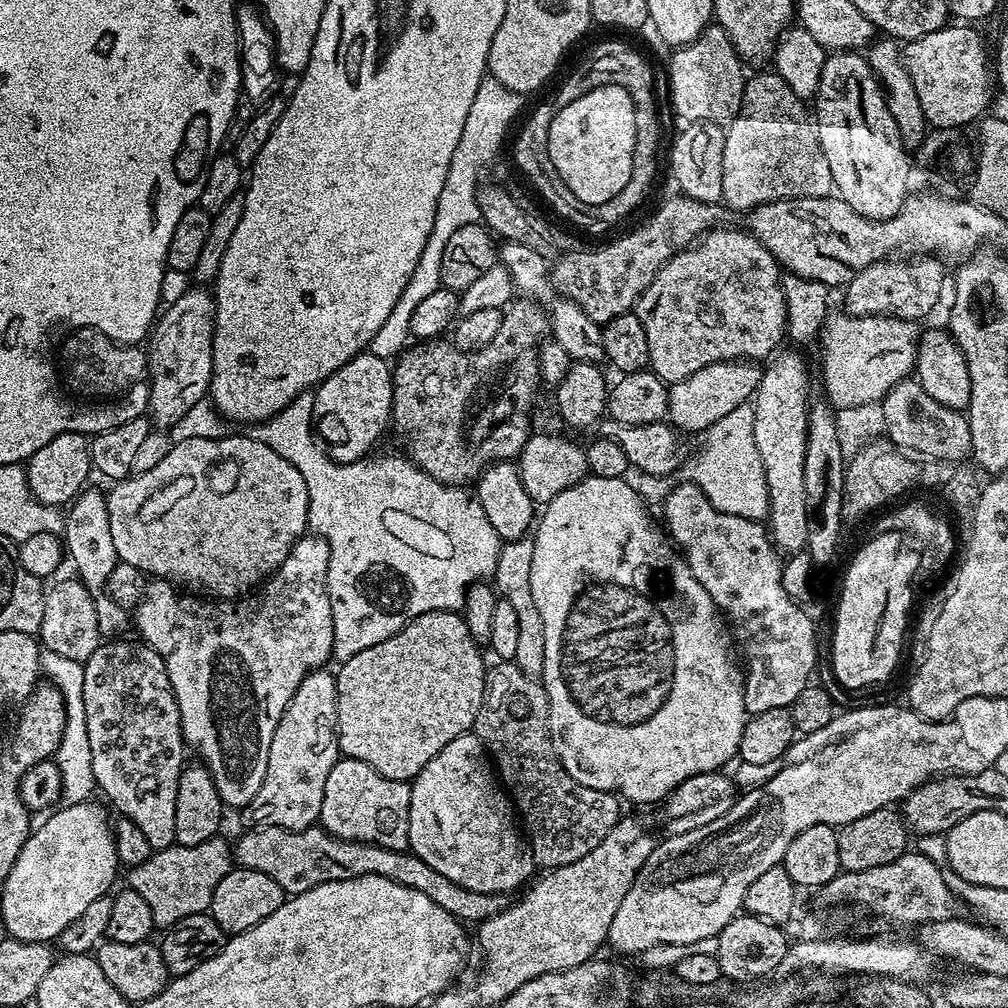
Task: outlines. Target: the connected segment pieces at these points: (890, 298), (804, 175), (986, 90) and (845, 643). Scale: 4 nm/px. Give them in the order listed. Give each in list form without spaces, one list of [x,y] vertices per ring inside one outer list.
[[[924,254],[919,258],[909,259],[907,262],[900,258],[874,262],[870,266],[866,266],[866,270],[859,272],[843,289],[845,304],[843,304],[843,307],[850,316],[896,316],[899,320],[923,322],[923,320],[935,310],[936,303],[940,300],[940,295],[942,295],[943,292],[945,295],[946,280],[944,284],[943,266],[945,267],[945,265],[932,254]]]
[[[775,71],[760,72],[757,76],[749,75],[744,85],[744,97],[738,114],[727,125],[722,146],[722,200],[732,208],[751,210],[760,204],[769,204],[775,200],[793,200],[799,196],[818,198],[831,196],[832,175],[830,166],[822,154],[822,146],[818,142],[816,125],[810,119],[805,101],[799,100],[786,86],[781,76]]]
[[[952,22],[934,30],[934,34],[922,34],[922,38],[903,45],[906,74],[914,82],[918,102],[922,102],[922,114],[926,114],[933,129],[975,125],[992,100],[994,72],[990,67],[990,52],[984,49],[983,38],[972,28],[975,27],[964,22]]]
[[[881,532],[873,537],[849,562],[844,585],[840,588],[840,601],[836,604],[836,625],[832,628],[832,672],[844,688],[868,688],[891,678],[904,648],[904,631],[908,628],[908,611],[912,608],[912,579],[922,568],[919,547],[905,533]]]

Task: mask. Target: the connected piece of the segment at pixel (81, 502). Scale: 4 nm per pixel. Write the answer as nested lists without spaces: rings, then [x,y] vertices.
[[[85,487],[67,509],[62,529],[62,543],[66,549],[67,559],[72,559],[72,564],[76,567],[75,575],[80,583],[87,586],[94,594],[100,594],[107,589],[108,579],[118,561],[114,550],[114,538],[110,538],[107,495],[92,487]]]

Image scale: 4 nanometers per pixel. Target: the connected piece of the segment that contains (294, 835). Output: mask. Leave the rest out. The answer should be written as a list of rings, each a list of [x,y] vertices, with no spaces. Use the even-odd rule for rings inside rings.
[[[319,826],[302,830],[253,827],[251,831],[238,842],[235,841],[235,863],[241,868],[258,870],[258,874],[266,874],[266,878],[274,878],[274,882],[282,886],[285,894],[314,890],[314,886],[322,886],[322,882],[381,876],[390,878],[390,882],[410,886],[410,890],[426,894],[430,902],[438,902],[438,906],[442,906],[446,914],[468,926],[479,926],[482,921],[494,918],[494,914],[506,910],[510,905],[507,895],[466,890],[466,886],[458,886],[458,882],[442,878],[442,874],[438,874],[434,866],[426,866],[426,862],[422,862],[422,858],[418,858],[410,850],[399,852],[386,850],[377,844],[363,844],[357,840],[339,840],[337,836],[331,836]]]

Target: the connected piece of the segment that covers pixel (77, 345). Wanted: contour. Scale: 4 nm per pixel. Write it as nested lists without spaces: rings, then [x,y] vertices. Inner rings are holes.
[[[84,327],[84,328],[78,328],[75,329],[70,335],[72,335],[70,338],[66,339],[63,346],[62,350],[60,352],[60,370],[62,374],[60,373],[60,378],[61,381],[64,382],[65,384],[76,394],[82,394],[84,398],[96,398],[92,396],[108,396],[104,398],[112,398],[115,396],[112,396],[114,394],[121,395],[122,393],[125,393],[126,391],[129,391],[130,389],[133,389],[137,384],[135,384],[140,378],[144,378],[145,374],[147,373],[147,353],[141,348],[138,347],[137,345],[123,345],[117,343],[115,340],[112,340],[109,338],[108,335],[102,334],[101,331],[98,331],[97,328],[92,328],[92,327]]]

